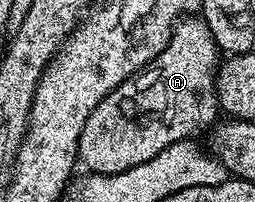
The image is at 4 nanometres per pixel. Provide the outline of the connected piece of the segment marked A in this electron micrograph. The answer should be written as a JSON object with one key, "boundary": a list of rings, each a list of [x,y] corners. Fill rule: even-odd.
{"boundary":[[[198,17],[183,18],[175,26],[169,45],[141,71],[129,75],[121,85],[112,89],[112,93],[92,109],[88,121],[84,121],[78,142],[81,166],[86,166],[85,170],[95,175],[124,173],[136,165],[144,165],[144,161],[152,161],[156,153],[168,149],[173,143],[189,140],[201,127],[209,128],[220,115],[216,86],[219,62],[218,46],[214,44],[206,24]]]}

